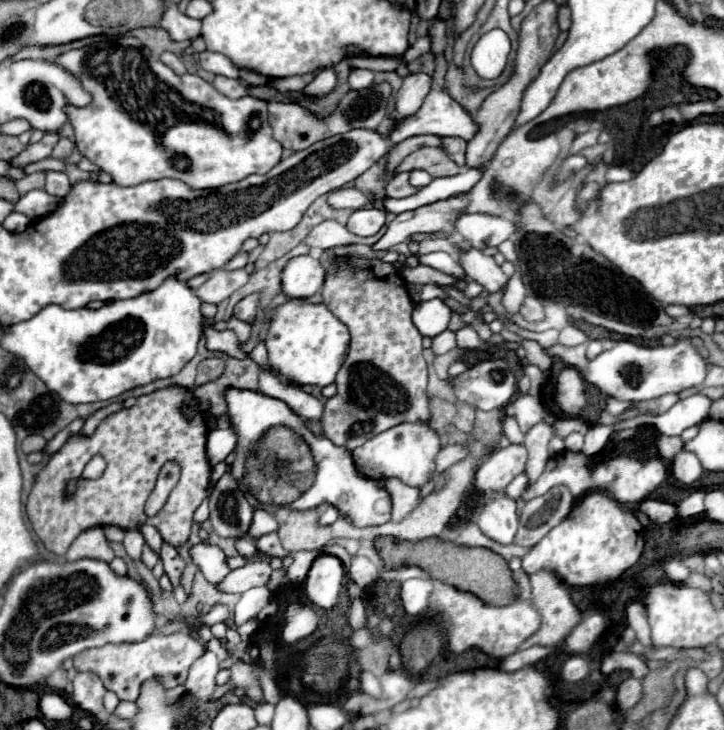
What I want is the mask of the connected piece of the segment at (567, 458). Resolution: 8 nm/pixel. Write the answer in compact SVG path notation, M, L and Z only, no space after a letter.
M563 450L561 454L553 456L547 462L545 472L539 476L537 482L529 484L520 498L525 502L535 497L547 493L549 488L553 488L555 484L565 484L571 486L573 496L581 498L581 494L591 490L589 484L589 464L591 464L591 456L583 454L583 452L569 452Z

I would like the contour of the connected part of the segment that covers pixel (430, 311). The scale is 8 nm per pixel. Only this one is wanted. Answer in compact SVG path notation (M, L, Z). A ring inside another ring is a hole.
M439 298L429 302L417 302L413 310L413 324L417 326L421 336L429 336L429 338L435 338L443 330L447 330L449 318L451 318L451 310Z

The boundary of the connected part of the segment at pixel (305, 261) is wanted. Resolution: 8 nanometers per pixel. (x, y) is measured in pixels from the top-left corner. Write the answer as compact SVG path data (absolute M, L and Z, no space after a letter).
M295 256L281 270L281 292L285 296L313 296L325 284L325 268L311 256Z

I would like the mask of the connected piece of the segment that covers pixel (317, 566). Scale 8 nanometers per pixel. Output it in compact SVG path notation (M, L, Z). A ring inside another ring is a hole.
M323 552L311 564L311 570L303 584L303 594L315 606L331 610L339 600L343 578L345 578L343 562L337 556Z

